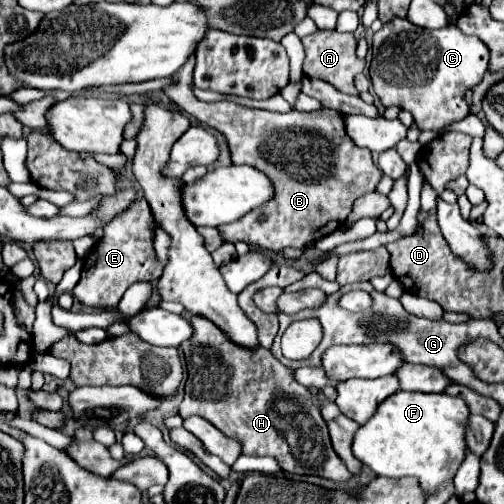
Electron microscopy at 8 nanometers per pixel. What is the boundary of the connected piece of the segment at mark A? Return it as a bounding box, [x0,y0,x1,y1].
[302,31,364,95]

